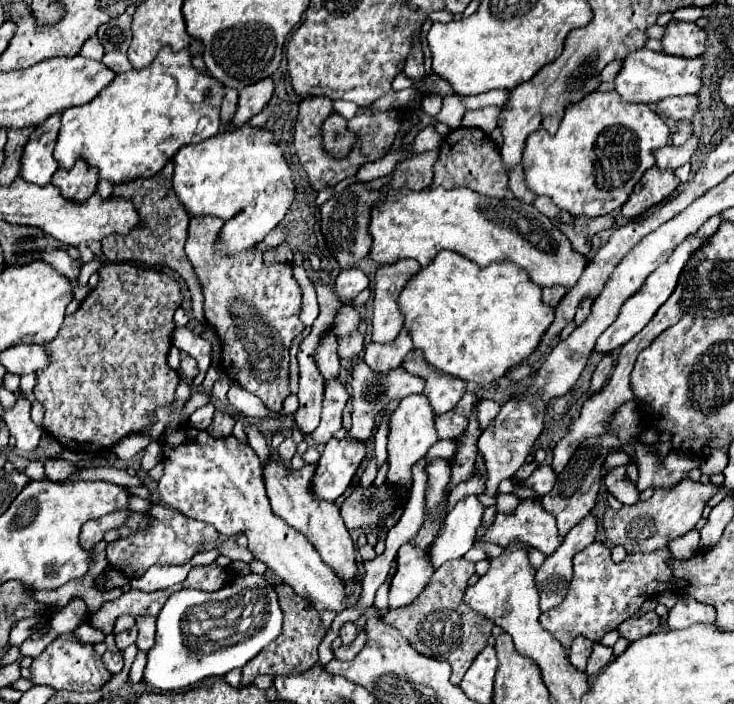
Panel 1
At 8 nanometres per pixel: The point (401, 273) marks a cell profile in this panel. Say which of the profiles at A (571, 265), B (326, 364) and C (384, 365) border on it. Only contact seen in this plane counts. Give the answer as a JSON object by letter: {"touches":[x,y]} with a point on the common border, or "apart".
{"A":{"touches":[404,257]},"B":"apart","C":{"touches":[387,343]}}

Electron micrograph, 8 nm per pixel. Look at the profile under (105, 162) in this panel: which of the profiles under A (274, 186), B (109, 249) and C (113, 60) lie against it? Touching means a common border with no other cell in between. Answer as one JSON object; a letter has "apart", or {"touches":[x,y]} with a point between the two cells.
{"A":{"touches":[195,143]},"B":{"touches":[142,177]},"C":{"touches":[124,71]}}

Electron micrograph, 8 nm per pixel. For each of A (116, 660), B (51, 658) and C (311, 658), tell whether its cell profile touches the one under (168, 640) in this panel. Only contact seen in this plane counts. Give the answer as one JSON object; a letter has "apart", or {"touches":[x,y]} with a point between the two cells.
{"A":"apart","B":"apart","C":{"touches":[280,631]}}

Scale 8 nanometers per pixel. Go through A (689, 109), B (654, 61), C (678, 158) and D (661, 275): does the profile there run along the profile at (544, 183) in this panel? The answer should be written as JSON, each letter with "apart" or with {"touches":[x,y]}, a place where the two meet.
{"A":{"touches":[658,115]},"B":{"touches":[631,102]},"C":{"touches":[654,160]},"D":"apart"}

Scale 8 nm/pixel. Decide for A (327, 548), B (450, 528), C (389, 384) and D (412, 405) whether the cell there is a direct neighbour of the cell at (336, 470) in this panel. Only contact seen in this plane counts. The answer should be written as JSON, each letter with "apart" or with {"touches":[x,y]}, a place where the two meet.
{"A":{"touches":[312,493]},"B":"apart","C":{"touches":[355,438]},"D":"apart"}

